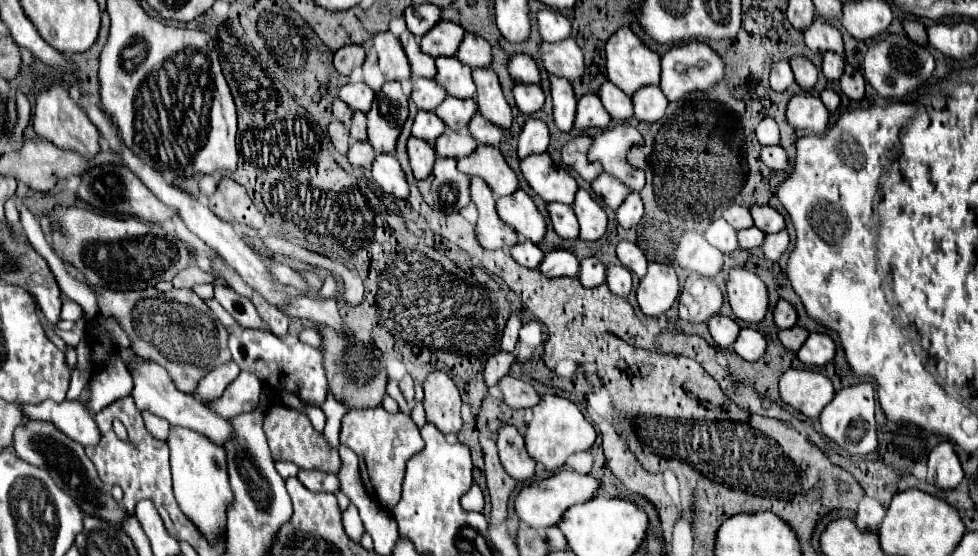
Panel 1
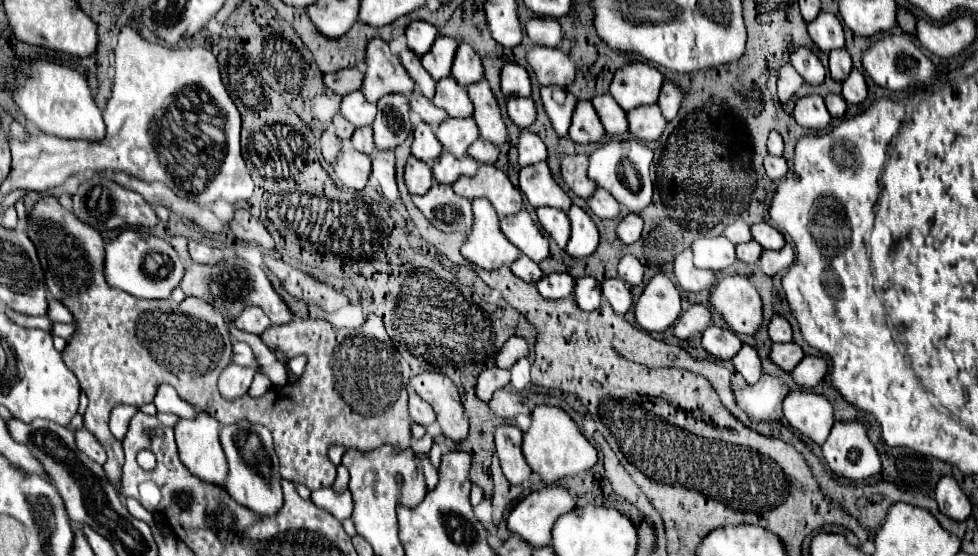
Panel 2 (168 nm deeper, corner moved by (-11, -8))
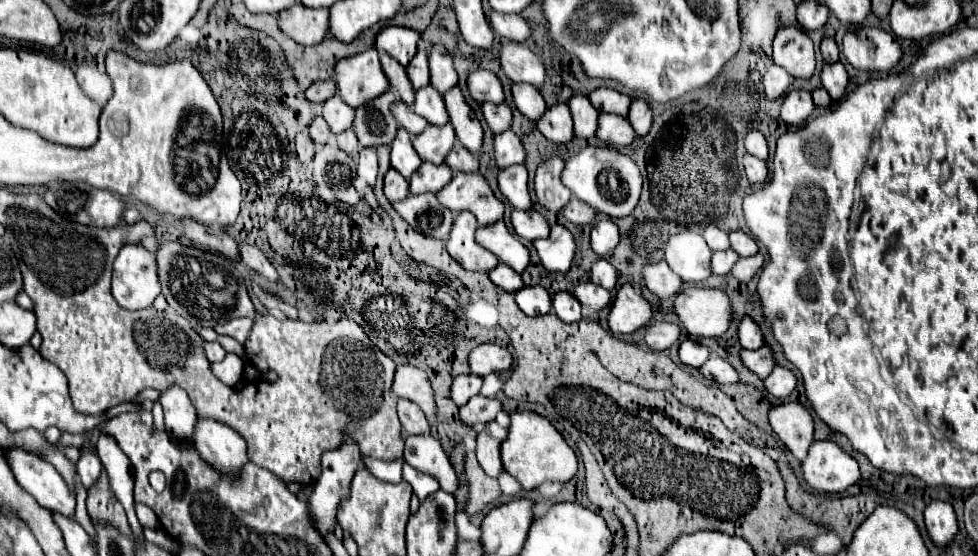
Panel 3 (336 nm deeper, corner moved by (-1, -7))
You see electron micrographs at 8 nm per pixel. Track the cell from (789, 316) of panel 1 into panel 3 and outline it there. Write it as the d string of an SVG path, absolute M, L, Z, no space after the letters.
M742 317L738 325L738 341L742 349L760 349L764 345L762 331L750 317Z

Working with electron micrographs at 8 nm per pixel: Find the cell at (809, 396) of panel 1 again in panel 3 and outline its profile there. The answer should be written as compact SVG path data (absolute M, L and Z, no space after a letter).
M800 403L776 405L770 409L770 427L786 449L790 449L798 461L804 461L814 433L810 411Z

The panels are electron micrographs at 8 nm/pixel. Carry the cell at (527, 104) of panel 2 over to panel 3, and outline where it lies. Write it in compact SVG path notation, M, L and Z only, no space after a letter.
M482 103L480 109L482 109L482 115L484 115L484 119L486 119L486 123L494 135L498 135L510 127L512 111L506 103L498 103L498 105Z

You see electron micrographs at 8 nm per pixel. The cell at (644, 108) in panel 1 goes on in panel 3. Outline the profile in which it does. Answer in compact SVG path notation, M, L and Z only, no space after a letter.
M602 113L598 117L598 129L596 137L604 141L610 147L626 147L634 141L634 131L630 131L630 123L626 123L626 117L620 115L606 115Z

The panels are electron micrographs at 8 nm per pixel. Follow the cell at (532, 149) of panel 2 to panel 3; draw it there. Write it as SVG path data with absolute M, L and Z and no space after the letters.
M510 129L494 137L494 159L500 169L506 169L516 163L524 163L524 159L526 159L524 147Z

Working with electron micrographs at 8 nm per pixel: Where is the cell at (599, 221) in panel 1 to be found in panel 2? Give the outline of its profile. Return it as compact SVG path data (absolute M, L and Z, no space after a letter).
M576 204L568 210L568 218L572 224L572 236L570 236L570 242L564 250L574 258L590 256L600 244L600 234L598 234L596 224L592 222L590 214L584 212Z

